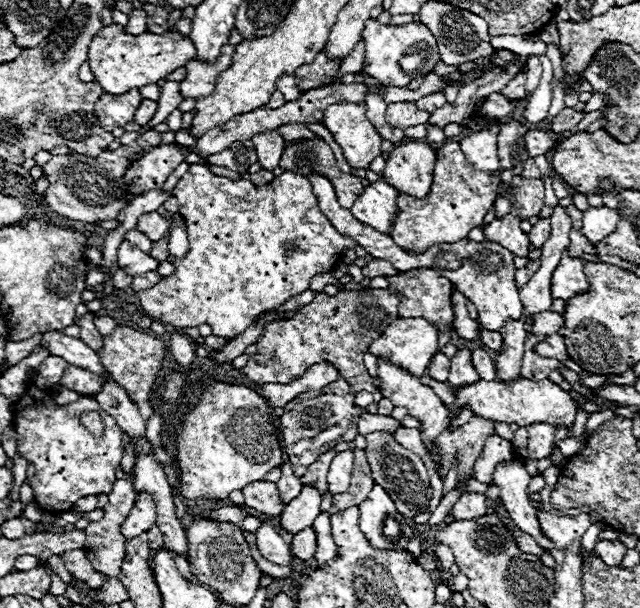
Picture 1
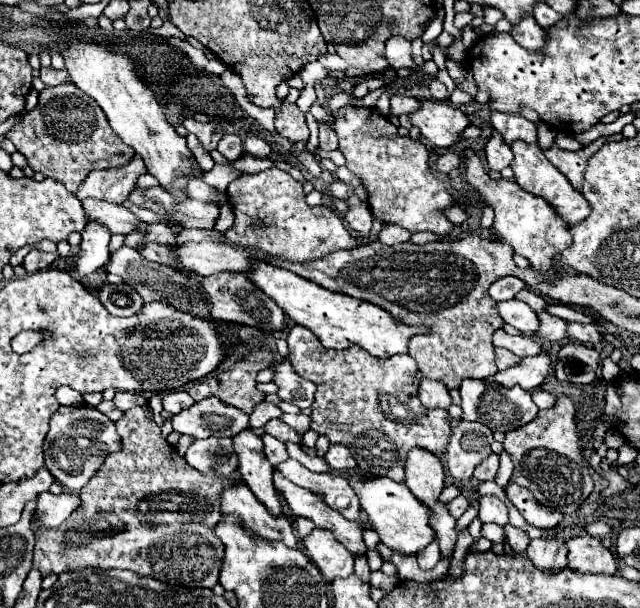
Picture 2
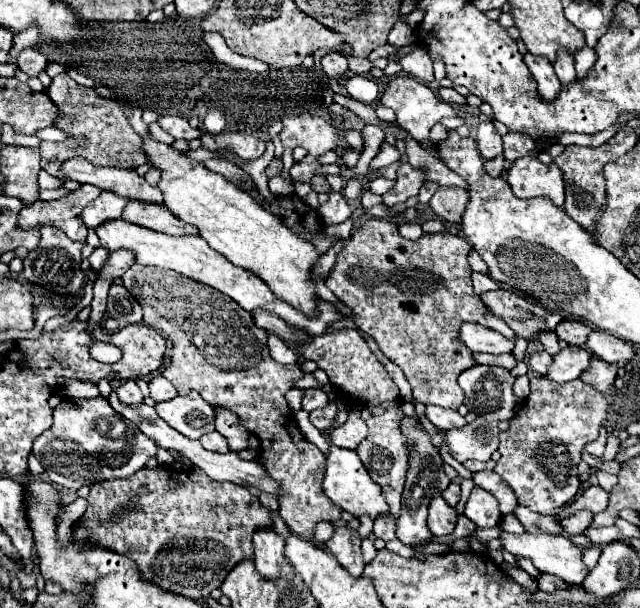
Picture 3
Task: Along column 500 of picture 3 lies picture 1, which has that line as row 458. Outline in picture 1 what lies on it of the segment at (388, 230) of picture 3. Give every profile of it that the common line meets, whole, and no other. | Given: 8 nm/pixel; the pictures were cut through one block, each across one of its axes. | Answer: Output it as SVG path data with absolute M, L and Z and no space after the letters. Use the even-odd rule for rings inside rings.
M338 442L338 446L336 446L334 450L330 450L330 452L322 454L322 456L316 460L316 486L318 486L318 490L320 490L320 492L326 492L326 490L328 490L326 474L328 474L328 466L330 466L332 458L334 458L338 452L346 450L346 448L348 448L348 444L346 444L346 442Z

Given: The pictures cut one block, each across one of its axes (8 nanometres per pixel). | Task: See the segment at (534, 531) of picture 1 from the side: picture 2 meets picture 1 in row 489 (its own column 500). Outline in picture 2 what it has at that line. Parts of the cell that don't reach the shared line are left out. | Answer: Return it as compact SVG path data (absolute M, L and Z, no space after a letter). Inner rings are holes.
M482 496L480 498L480 514L478 514L478 518L482 522L494 522L498 526L506 526L508 524L508 508L496 496Z

